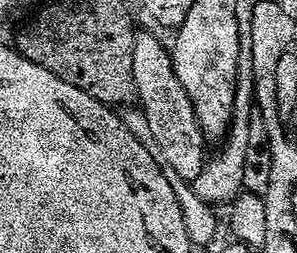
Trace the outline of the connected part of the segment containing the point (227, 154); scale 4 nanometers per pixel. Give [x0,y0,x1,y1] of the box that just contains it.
[190,68,255,208]

